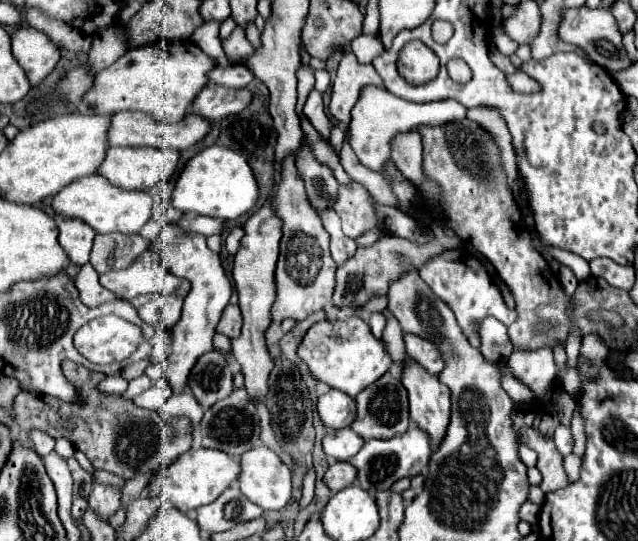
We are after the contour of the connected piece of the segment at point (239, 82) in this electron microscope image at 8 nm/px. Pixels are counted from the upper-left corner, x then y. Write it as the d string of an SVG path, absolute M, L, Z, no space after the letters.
M230 65L230 67L216 67L208 73L210 83L216 85L230 85L230 87L246 87L254 81L254 73L246 65Z

